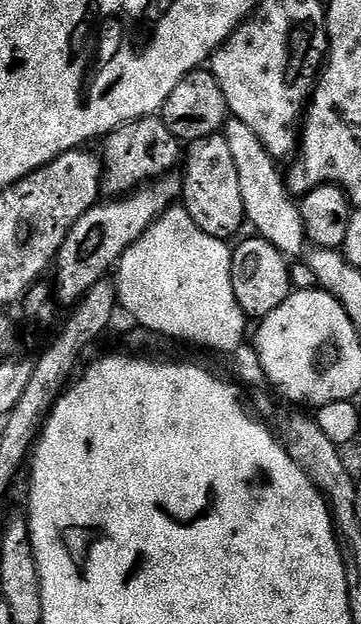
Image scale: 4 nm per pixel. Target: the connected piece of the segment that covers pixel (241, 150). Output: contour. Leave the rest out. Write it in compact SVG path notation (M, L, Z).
M230 117L225 123L223 135L231 148L231 157L239 174L239 189L242 192L243 208L248 225L253 225L256 237L267 240L279 248L279 252L290 260L296 260L307 247L305 229L301 219L301 207L289 193L286 175L280 170L278 159L273 158L267 148L243 124L243 120Z

